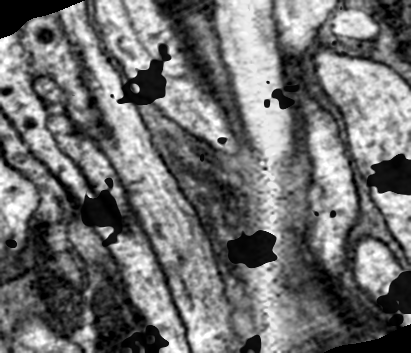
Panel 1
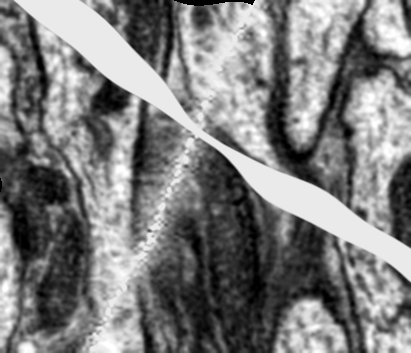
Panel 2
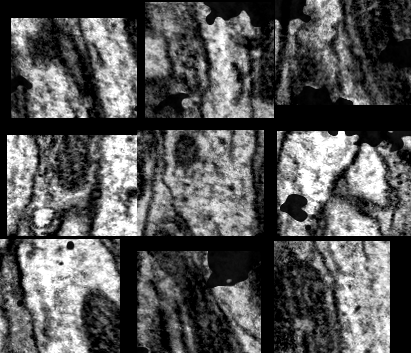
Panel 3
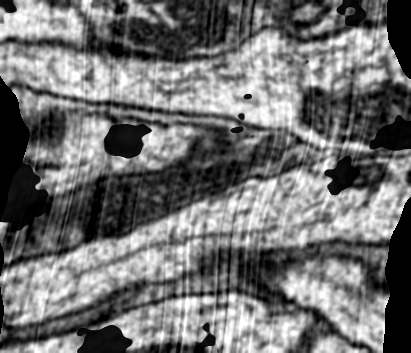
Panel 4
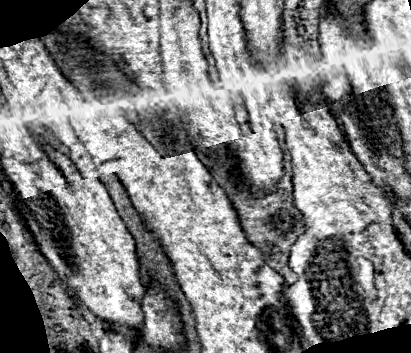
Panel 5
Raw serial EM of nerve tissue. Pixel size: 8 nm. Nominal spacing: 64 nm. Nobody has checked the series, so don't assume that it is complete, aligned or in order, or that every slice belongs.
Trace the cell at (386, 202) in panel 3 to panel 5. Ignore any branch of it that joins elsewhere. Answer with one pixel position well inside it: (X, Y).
(115, 351)

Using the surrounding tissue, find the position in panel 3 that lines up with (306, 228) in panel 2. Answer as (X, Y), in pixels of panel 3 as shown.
(5, 342)

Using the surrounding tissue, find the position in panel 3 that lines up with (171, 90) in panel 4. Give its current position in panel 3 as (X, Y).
(373, 332)

